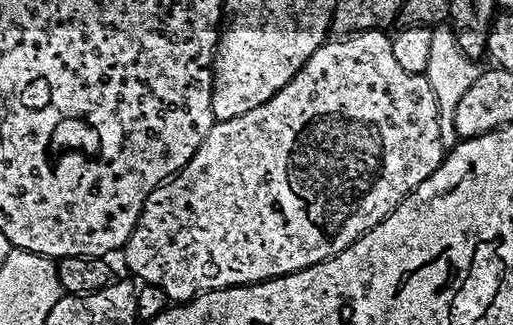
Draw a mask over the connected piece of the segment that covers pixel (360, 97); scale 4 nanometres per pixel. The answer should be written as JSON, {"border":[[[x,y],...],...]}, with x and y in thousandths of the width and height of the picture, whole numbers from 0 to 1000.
{"border":[[[750,92],[708,95],[694,108],[659,114],[637,126],[608,163],[608,175],[573,228],[569,249],[554,262],[515,323],[476,348],[468,360],[419,375],[417,394],[398,422],[390,458],[324,560],[314,563],[281,618],[269,689],[246,745],[246,822],[263,862],[310,883],[331,926],[368,926],[402,908],[407,895],[431,895],[435,883],[476,883],[481,871],[511,871],[548,846],[567,846],[595,822],[630,809],[661,785],[704,729],[710,714],[747,686],[776,640],[786,609],[807,588],[862,502],[865,455],[858,434],[850,298],[828,228],[797,231],[780,212],[772,163],[764,163],[764,120]]]}

